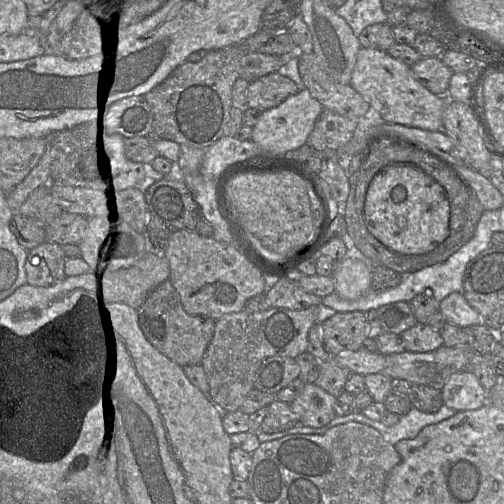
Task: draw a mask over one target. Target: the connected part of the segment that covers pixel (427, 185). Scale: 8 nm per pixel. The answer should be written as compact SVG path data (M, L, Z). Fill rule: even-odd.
M391 164L371 180L364 202L368 231L385 247L400 254L424 254L449 235L450 204L444 188L420 167Z

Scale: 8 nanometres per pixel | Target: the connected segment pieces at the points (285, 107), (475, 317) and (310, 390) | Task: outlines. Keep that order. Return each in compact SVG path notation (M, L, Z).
M308 89L298 90L278 106L261 112L256 125L252 127L251 140L264 152L285 154L297 150L307 143L314 124L323 110L323 106L311 96Z
M452 292L439 303L439 310L445 318L445 323L458 327L469 325L485 325L483 317L473 309L461 292Z
M306 383L302 392L290 403L291 410L299 416L299 422L308 427L321 428L336 416L336 397L318 384Z

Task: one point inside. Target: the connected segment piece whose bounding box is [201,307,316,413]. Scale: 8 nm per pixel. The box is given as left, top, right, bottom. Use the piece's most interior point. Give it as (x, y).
(241, 341)

